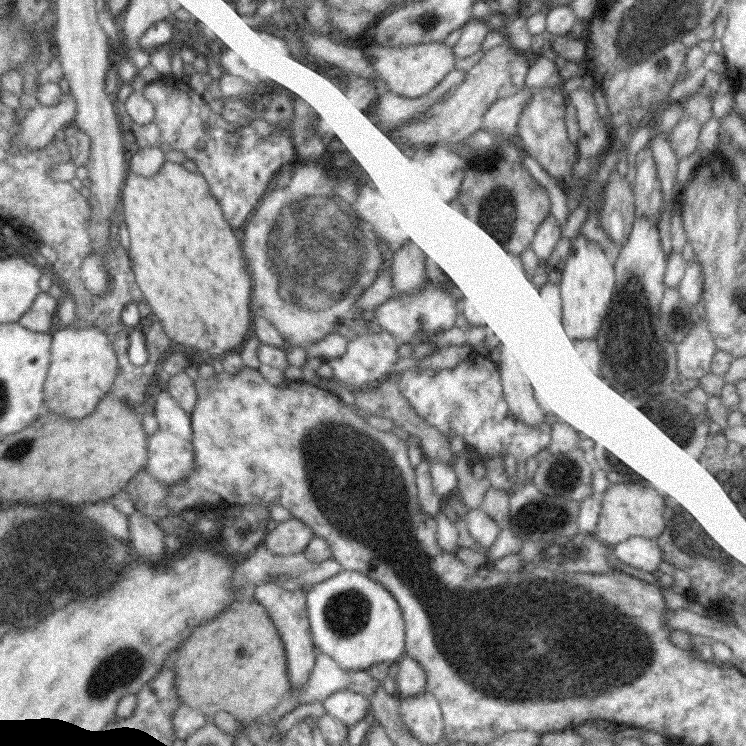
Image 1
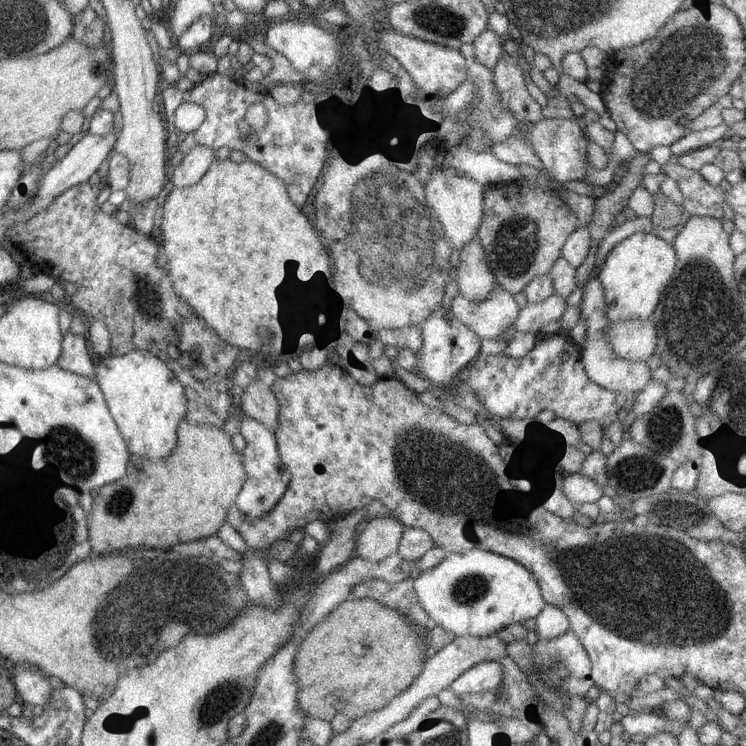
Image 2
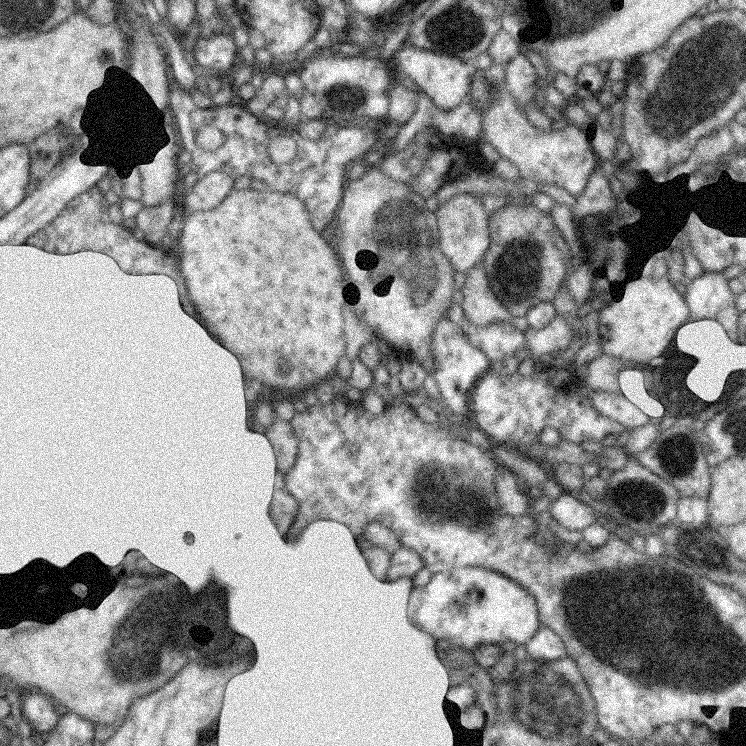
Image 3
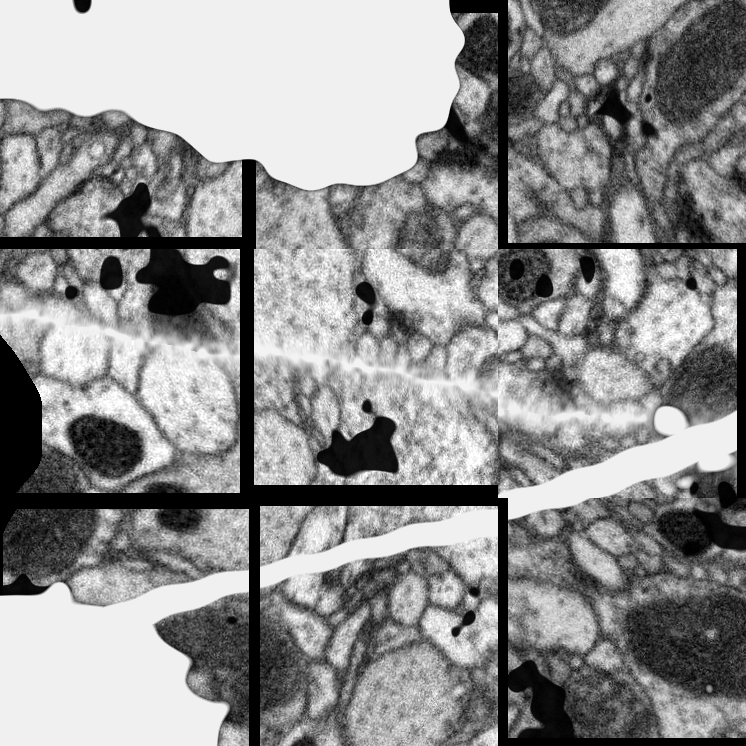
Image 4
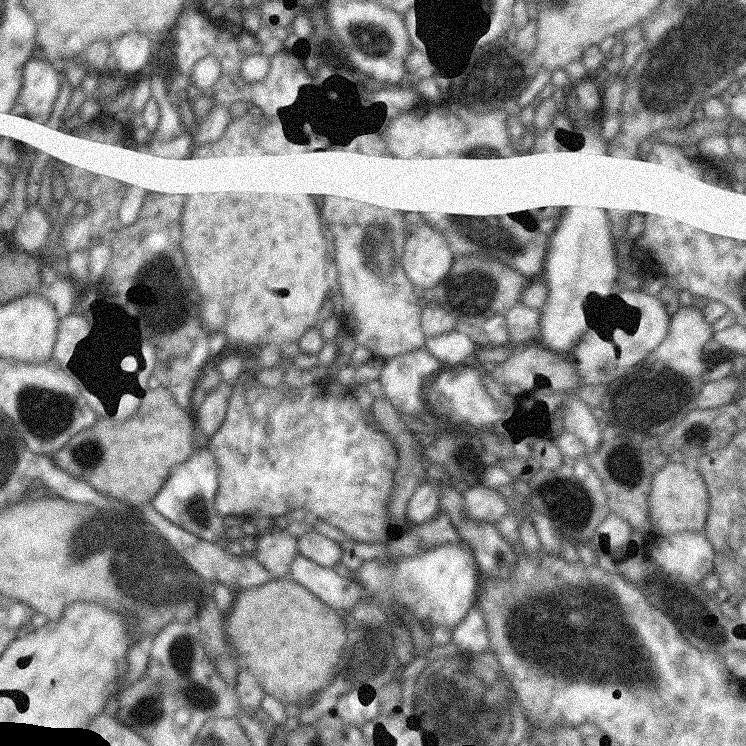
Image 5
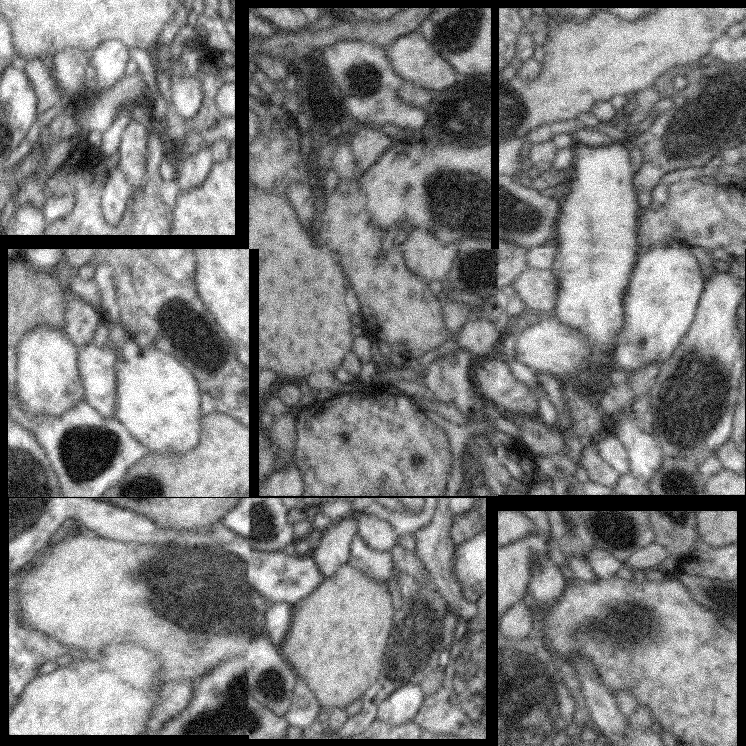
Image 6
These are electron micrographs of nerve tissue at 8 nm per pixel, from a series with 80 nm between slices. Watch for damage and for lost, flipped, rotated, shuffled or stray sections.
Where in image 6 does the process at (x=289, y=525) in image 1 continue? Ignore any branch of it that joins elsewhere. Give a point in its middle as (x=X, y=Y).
(x=334, y=548)

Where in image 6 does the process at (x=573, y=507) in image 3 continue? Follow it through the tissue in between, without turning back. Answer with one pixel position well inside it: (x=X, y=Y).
(x=509, y=523)

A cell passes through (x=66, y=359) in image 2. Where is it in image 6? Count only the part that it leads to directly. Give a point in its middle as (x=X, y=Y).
(x=95, y=364)

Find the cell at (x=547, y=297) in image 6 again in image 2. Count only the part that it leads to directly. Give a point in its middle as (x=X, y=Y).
(x=535, y=316)

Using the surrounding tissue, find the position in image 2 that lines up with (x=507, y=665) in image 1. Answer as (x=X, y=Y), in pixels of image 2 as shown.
(x=631, y=609)

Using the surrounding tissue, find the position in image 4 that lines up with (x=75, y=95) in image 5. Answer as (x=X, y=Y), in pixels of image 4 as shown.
(x=64, y=166)

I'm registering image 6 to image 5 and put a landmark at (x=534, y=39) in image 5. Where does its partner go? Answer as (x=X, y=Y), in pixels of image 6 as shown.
(x=538, y=82)

